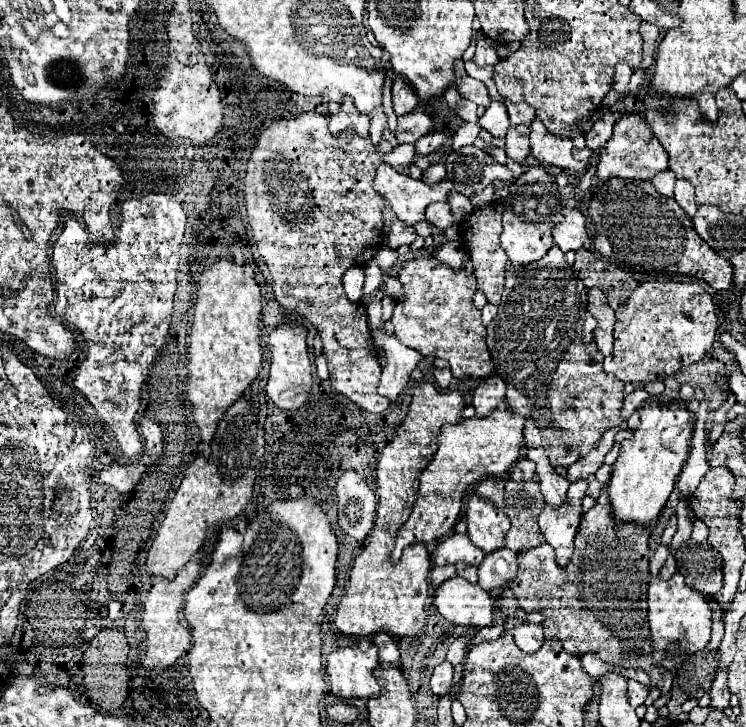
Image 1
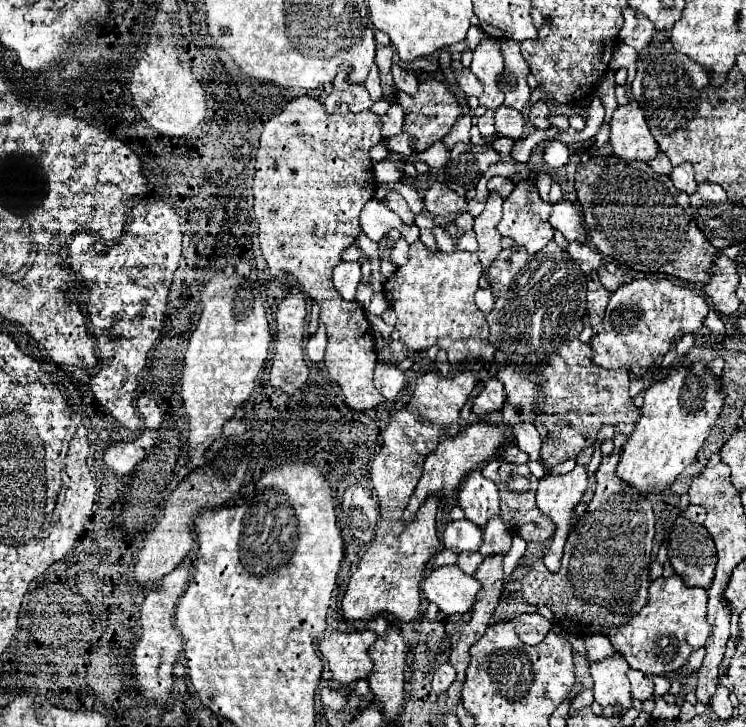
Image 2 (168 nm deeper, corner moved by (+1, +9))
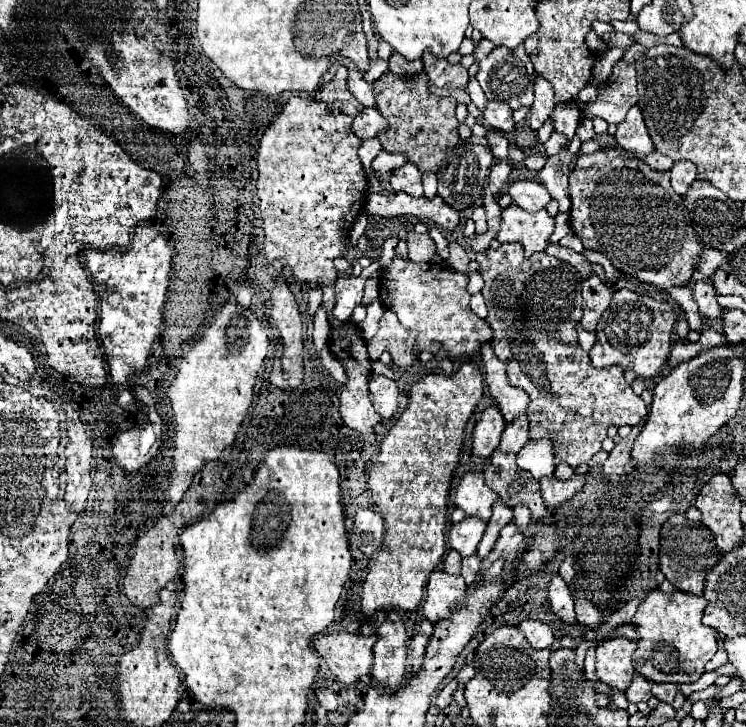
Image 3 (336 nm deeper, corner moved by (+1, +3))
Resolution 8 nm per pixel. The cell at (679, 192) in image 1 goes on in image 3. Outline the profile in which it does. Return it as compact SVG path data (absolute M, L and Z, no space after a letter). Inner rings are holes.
M679 161L671 167L671 187L675 193L685 195L695 179L695 165L691 161Z

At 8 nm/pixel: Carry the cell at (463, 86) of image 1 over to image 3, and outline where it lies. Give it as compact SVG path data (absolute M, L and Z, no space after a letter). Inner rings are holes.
M423 53L423 63L425 63L425 73L429 77L429 91L435 95L451 95L457 103L469 103L469 93L467 93L467 69L457 65L447 63L445 59L431 59L429 53Z

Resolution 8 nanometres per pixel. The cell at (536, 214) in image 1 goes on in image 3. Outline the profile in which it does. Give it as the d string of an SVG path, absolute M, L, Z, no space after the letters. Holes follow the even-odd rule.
M511 203L501 213L501 229L497 233L497 239L501 243L519 241L525 249L525 257L531 257L533 253L547 249L553 229L555 219L545 209L529 213L519 205Z

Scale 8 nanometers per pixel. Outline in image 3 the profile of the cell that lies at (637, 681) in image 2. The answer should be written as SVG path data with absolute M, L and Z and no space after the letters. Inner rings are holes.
M635 675L629 689L625 691L625 697L629 703L641 703L651 699L651 681L647 681L641 675Z

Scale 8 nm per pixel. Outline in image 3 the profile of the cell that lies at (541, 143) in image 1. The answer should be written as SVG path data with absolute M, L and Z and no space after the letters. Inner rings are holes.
M537 77L535 79L535 101L531 105L531 115L529 115L529 125L531 129L539 129L551 115L551 111L555 109L555 99L553 99L553 85L543 79Z

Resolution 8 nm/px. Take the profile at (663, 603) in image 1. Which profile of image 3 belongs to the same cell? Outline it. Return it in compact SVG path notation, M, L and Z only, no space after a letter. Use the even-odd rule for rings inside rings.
M655 589L639 605L631 623L617 625L609 637L627 637L637 643L633 653L633 667L639 675L655 683L693 683L705 671L705 663L717 651L717 633L701 623L705 597L683 591L663 593Z

